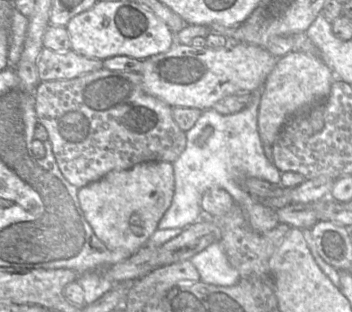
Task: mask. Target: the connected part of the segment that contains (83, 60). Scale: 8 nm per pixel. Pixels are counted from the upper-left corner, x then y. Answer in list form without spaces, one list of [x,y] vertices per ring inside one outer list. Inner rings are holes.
[[[43,48],[37,60],[40,82],[67,80],[103,68],[103,60],[88,58],[73,50],[53,51]]]

